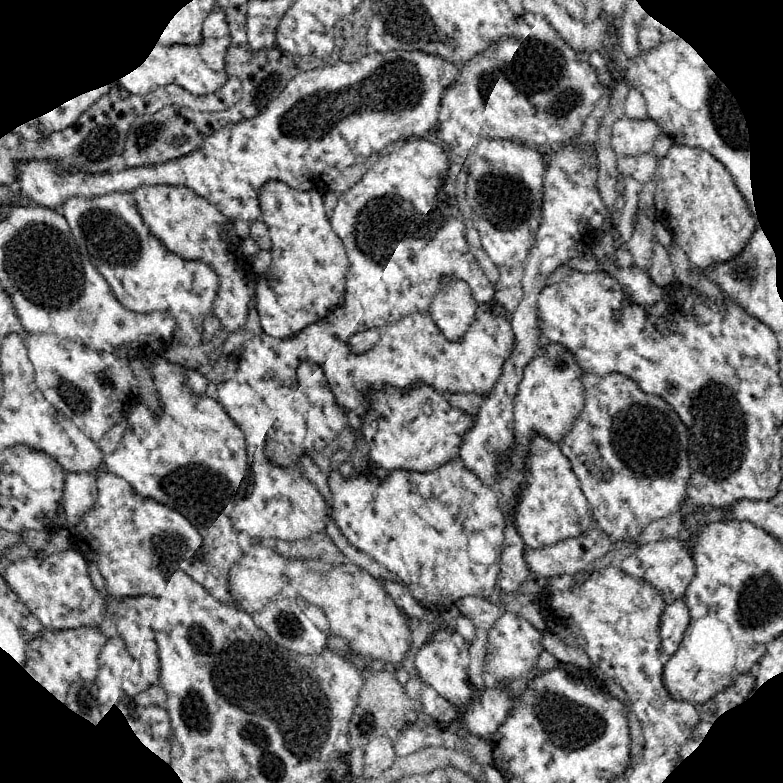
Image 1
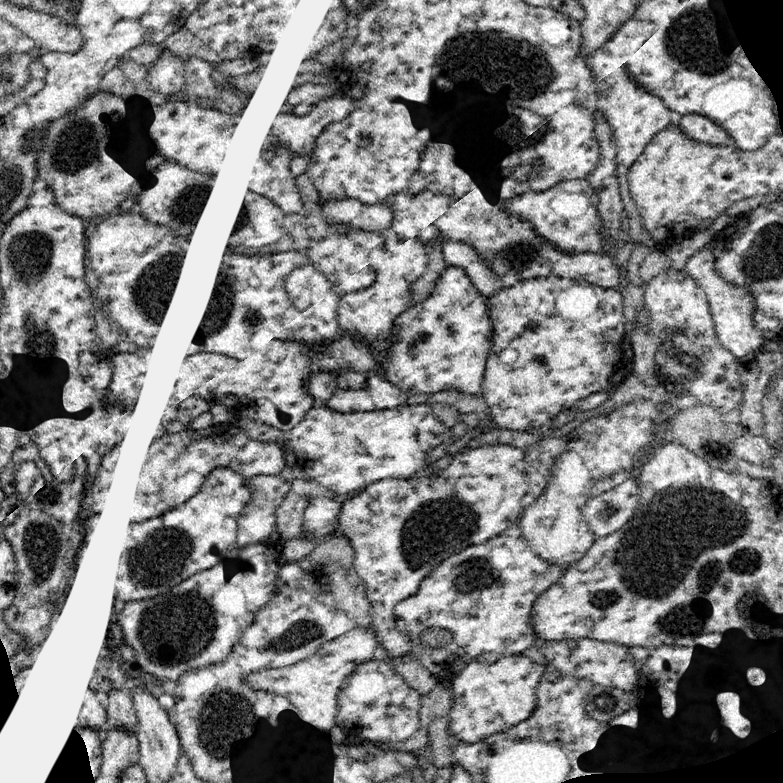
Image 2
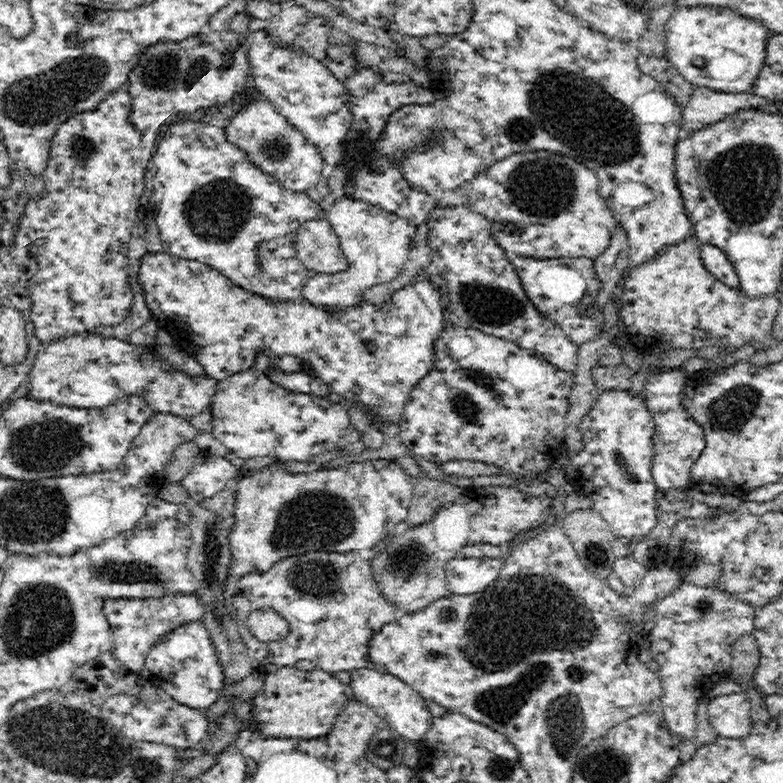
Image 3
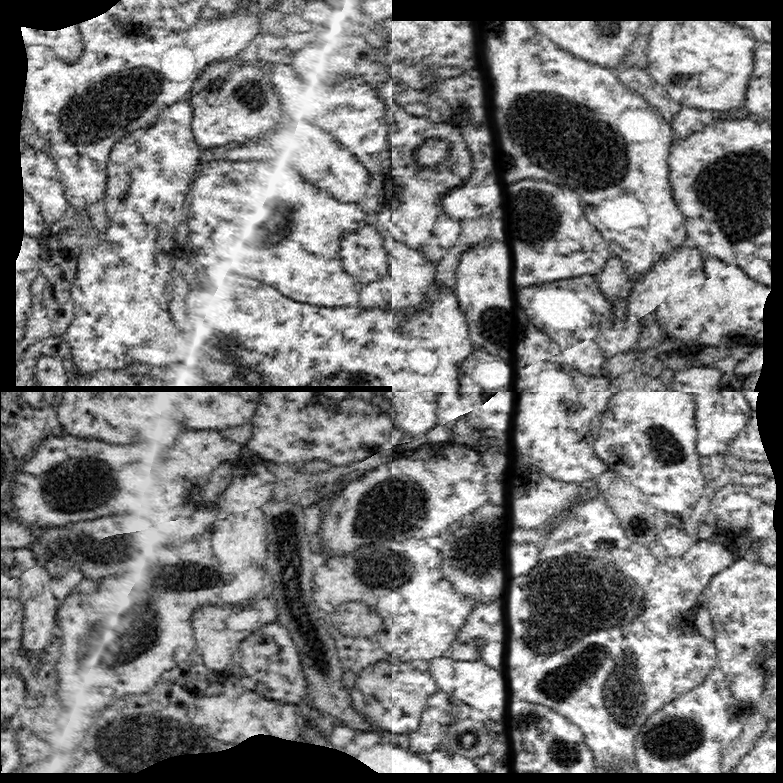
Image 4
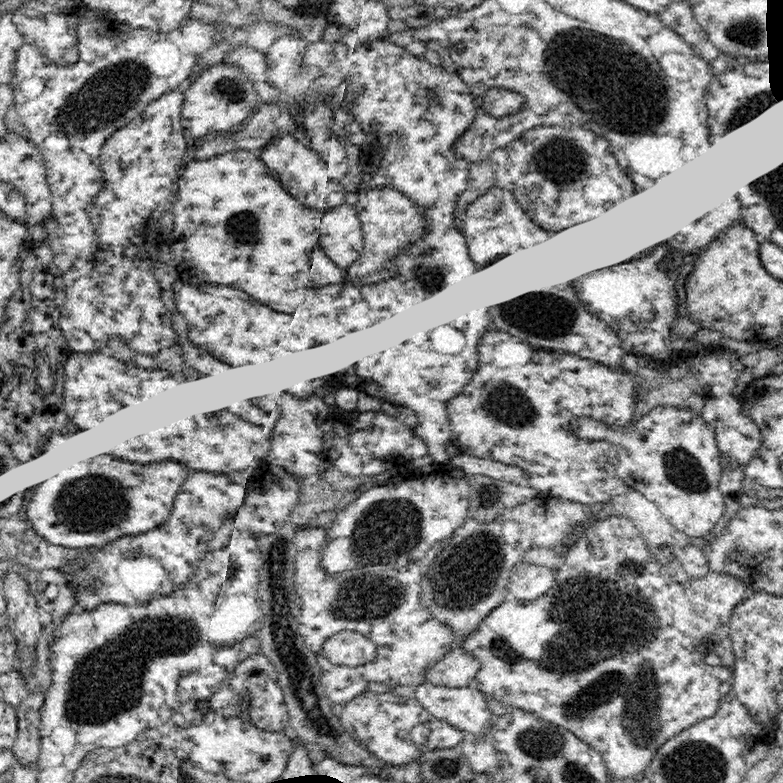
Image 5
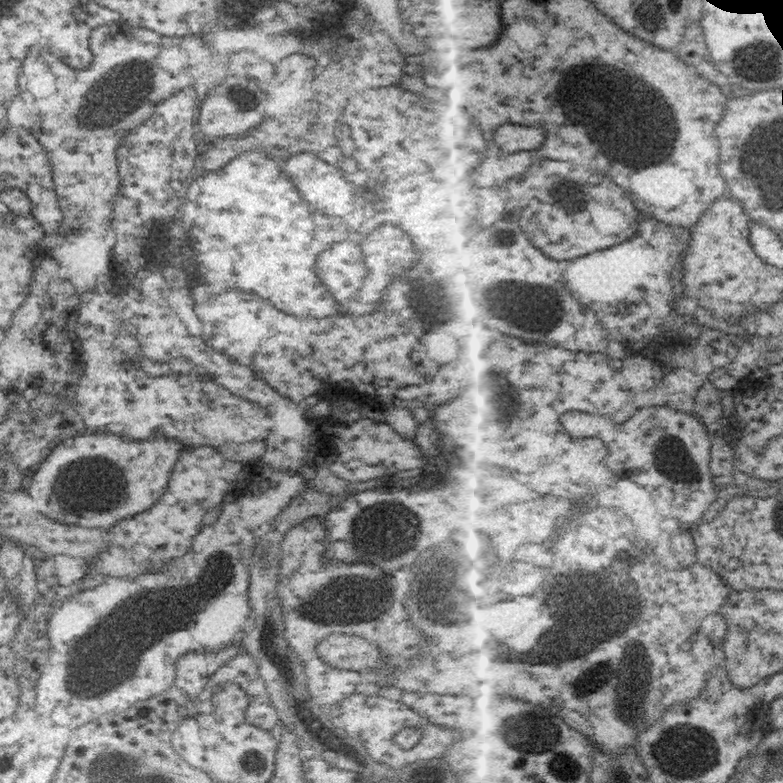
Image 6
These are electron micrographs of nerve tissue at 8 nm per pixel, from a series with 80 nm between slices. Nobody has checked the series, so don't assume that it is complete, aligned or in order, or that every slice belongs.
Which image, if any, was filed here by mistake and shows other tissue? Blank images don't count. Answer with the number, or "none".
none

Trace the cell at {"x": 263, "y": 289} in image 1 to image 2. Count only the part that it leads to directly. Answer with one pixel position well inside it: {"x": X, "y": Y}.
{"x": 441, "y": 344}

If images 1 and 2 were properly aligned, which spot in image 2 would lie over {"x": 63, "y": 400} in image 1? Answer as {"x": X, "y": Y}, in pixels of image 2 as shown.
{"x": 303, "y": 643}

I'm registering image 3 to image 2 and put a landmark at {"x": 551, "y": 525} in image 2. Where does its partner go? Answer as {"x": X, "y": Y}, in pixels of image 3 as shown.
{"x": 410, "y": 565}

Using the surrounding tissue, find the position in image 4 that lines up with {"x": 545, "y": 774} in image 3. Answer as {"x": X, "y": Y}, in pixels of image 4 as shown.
{"x": 606, "y": 754}

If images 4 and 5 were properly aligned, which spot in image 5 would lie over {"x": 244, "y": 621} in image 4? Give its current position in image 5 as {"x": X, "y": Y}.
{"x": 231, "y": 652}

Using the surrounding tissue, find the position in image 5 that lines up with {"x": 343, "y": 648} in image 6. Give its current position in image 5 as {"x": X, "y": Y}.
{"x": 355, "y": 645}

